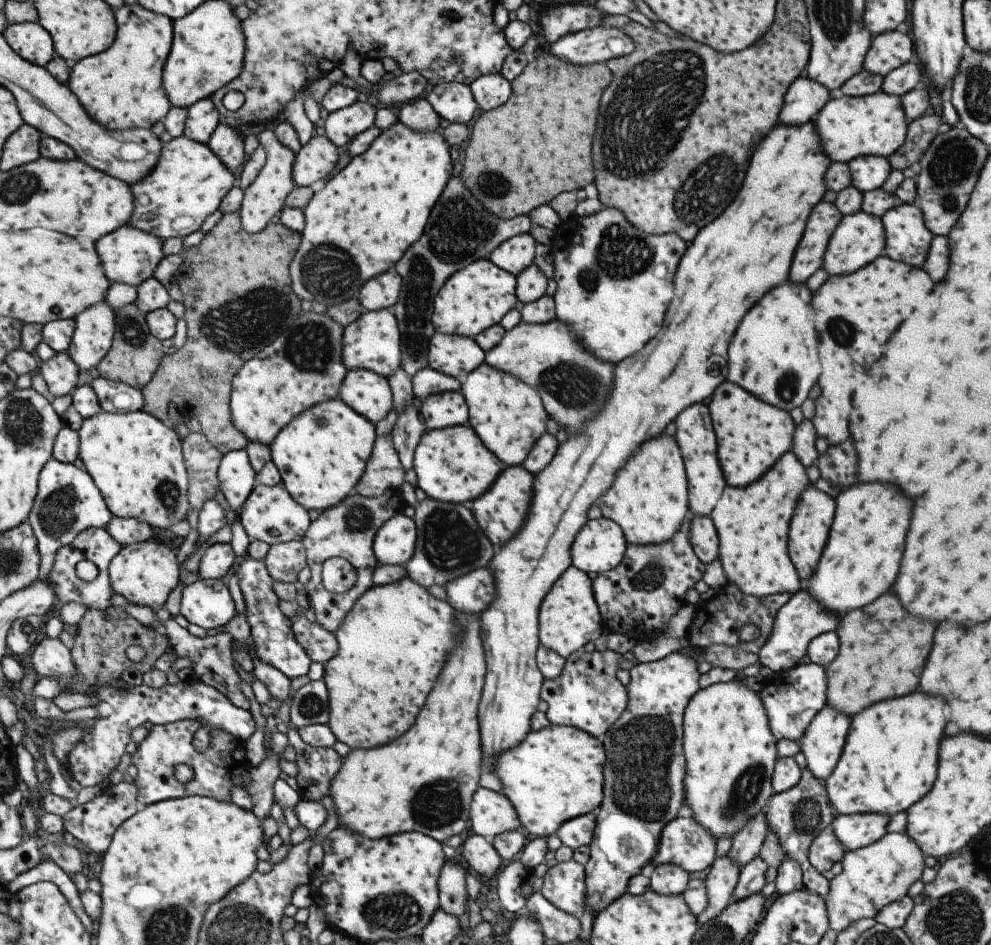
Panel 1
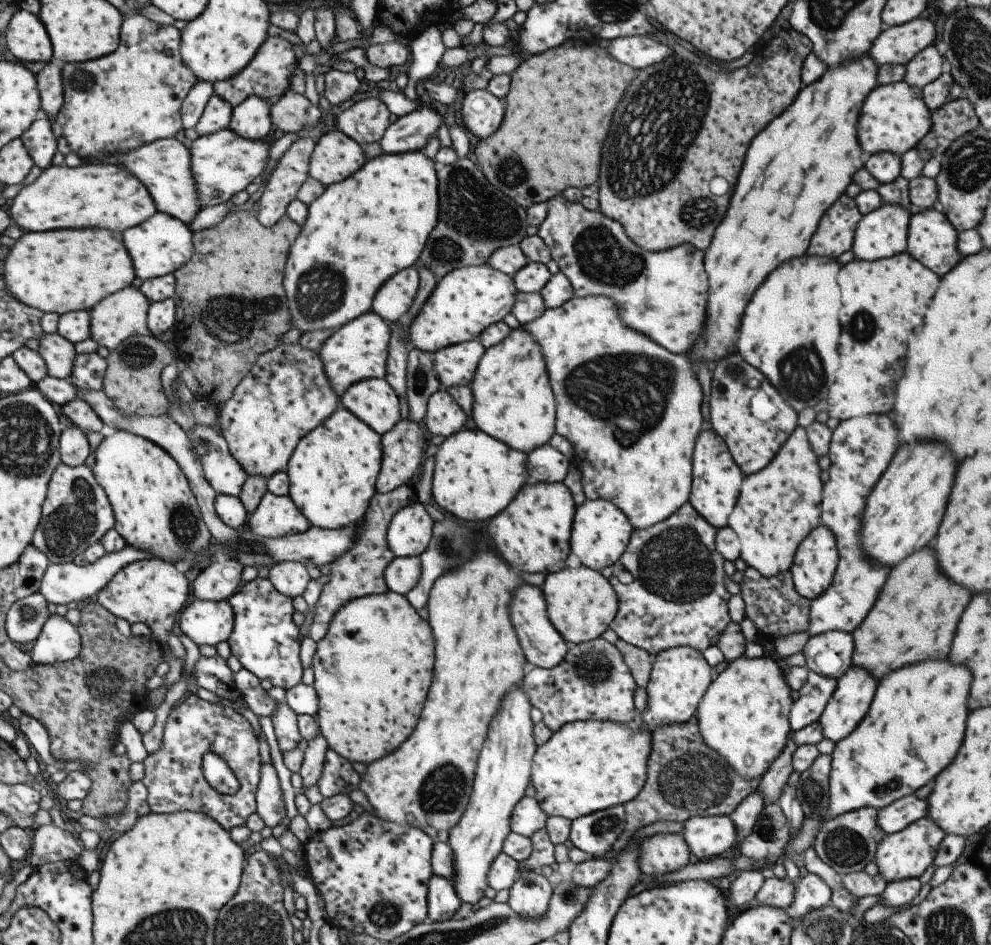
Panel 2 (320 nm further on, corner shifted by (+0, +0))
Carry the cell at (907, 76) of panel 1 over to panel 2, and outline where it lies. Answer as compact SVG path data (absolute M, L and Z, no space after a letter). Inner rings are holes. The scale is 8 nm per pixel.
M933 44L926 46L905 65L906 73L903 81L909 86L921 89L941 74L941 64L943 56L939 55Z

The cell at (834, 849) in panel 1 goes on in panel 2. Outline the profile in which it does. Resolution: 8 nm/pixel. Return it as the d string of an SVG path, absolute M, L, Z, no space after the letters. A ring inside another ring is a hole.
M858 808L821 824L813 838L812 847L821 862L833 868L837 874L846 875L863 871L864 866L874 860L877 845L885 835L877 824L876 808Z

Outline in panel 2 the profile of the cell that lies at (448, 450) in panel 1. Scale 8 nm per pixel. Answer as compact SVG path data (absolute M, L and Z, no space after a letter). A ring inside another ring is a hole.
M479 429L461 430L450 434L437 446L433 456L431 479L431 496L433 505L444 514L453 516L465 522L481 522L489 520L499 514L518 493L518 490L527 484L526 455L524 452L513 450L500 440L491 438Z

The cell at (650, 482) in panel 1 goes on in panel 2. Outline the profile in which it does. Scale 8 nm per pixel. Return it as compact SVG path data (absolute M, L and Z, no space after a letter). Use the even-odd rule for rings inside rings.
M587 295L586 297L572 296L561 306L545 309L535 320L526 322L519 326L532 336L536 343L539 343L543 360L548 374L548 381L554 394L556 402L554 414L554 429L559 436L564 436L573 447L576 454L574 464L581 473L582 491L585 499L610 500L627 517L633 529L642 529L666 519L673 514L683 503L688 502L690 484L692 481L692 450L693 442L699 434L701 420L701 388L693 374L691 362L681 354L671 354L665 348L657 346L655 342L647 340L647 336L639 334L632 328L627 328L620 319L616 302L608 296Z

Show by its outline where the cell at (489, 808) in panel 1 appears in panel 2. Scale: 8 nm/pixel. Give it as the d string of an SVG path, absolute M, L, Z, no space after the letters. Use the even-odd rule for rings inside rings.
M524 796L511 811L510 832L523 835L528 839L534 832L544 829L547 815L539 808L534 797Z

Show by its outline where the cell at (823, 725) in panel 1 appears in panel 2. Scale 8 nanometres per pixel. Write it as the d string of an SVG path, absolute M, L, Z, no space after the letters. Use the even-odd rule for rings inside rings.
M851 665L837 680L836 687L818 718L823 738L837 743L845 738L865 716L872 701L878 680L864 668Z

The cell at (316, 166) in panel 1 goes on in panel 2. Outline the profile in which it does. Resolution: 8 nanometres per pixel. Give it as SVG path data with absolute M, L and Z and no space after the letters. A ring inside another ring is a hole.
M326 129L322 131L318 139L315 139L315 146L308 162L308 176L326 187L351 176L365 164L366 160L361 147L352 138L345 136L340 130Z

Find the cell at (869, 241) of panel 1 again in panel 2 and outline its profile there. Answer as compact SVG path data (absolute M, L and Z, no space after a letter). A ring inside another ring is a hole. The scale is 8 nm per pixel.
M883 203L879 208L876 208L870 213L864 214L861 220L857 223L854 230L853 242L850 250L852 250L855 259L872 261L879 260L885 257L890 257L906 250L906 236L908 229L909 217L913 214L915 208L909 210L907 207Z

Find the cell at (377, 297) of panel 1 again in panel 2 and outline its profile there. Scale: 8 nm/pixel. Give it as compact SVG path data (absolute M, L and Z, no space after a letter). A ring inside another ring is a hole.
M415 266L397 272L377 289L370 310L389 324L395 323L410 309L419 288L418 282Z

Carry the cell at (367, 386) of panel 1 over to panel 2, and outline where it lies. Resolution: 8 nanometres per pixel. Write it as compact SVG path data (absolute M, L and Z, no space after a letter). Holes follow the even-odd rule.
M383 378L353 383L339 400L345 409L381 436L399 422L398 397Z

